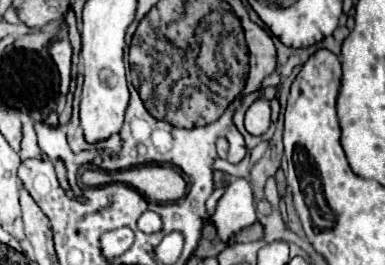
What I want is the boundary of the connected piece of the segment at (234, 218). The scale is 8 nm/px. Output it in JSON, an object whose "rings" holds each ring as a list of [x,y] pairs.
{"rings":[[[238,178],[224,190],[210,220],[216,226],[218,238],[222,242],[228,242],[236,232],[256,222],[254,198],[248,180]]]}

